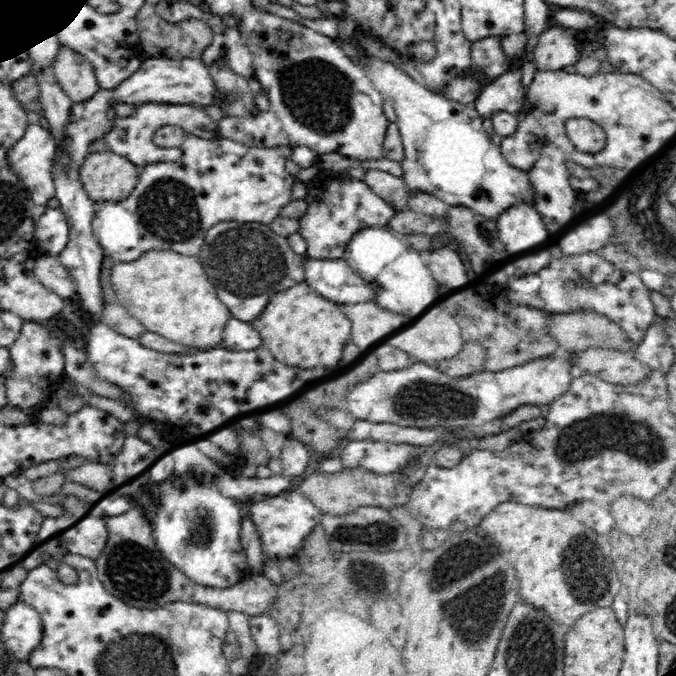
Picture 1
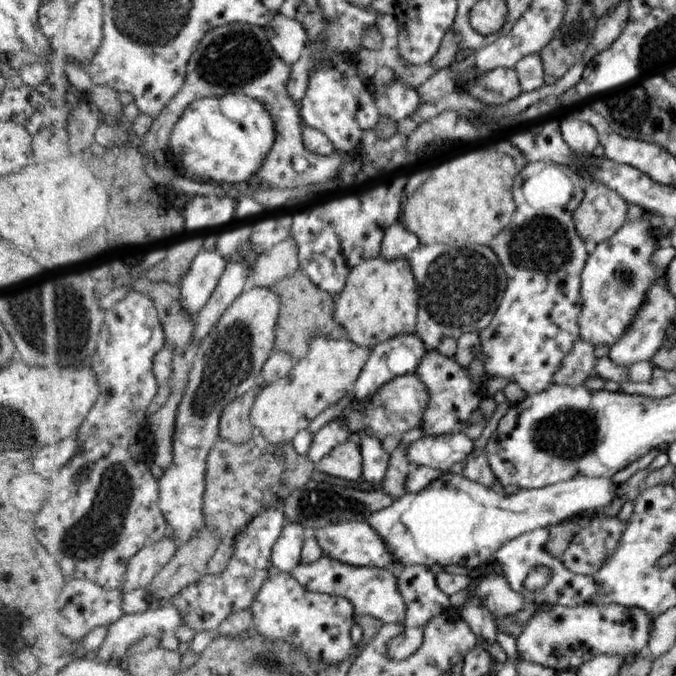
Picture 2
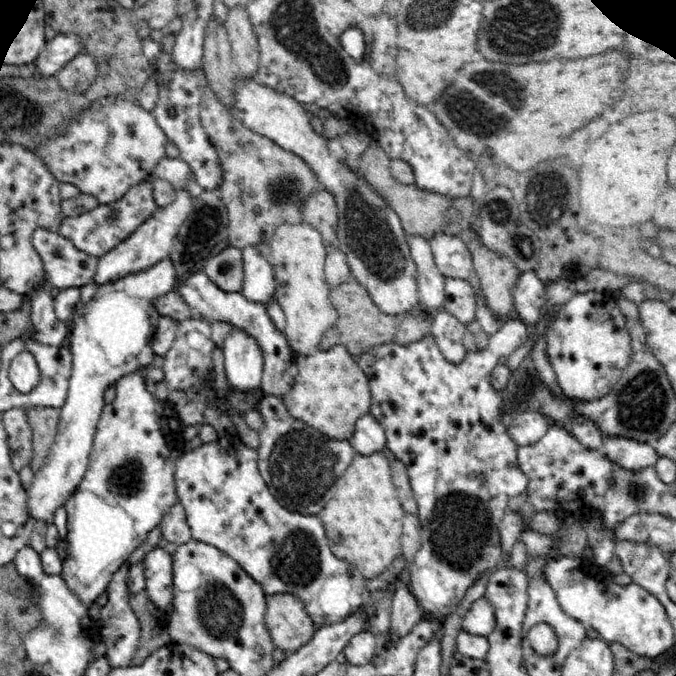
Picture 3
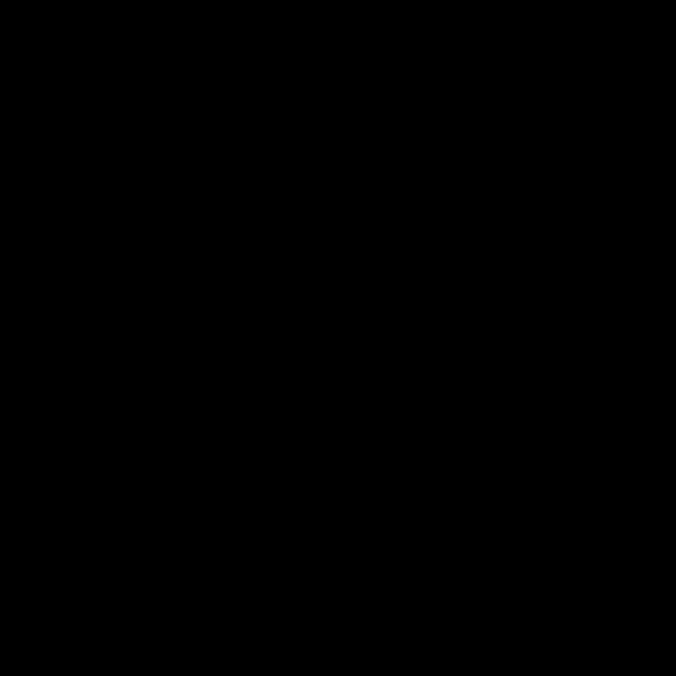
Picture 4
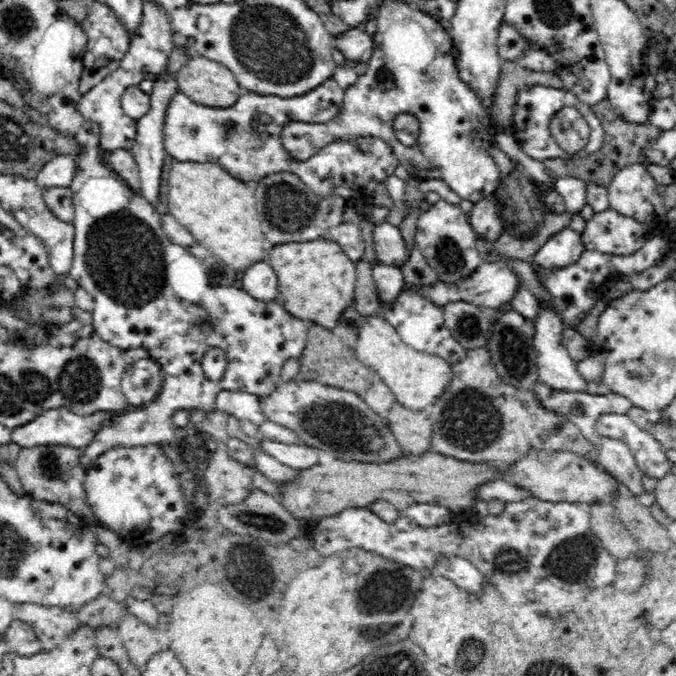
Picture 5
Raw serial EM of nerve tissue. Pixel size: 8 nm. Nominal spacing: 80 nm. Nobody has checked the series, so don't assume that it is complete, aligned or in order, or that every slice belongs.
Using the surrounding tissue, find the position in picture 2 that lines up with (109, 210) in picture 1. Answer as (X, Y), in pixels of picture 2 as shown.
(569, 196)

